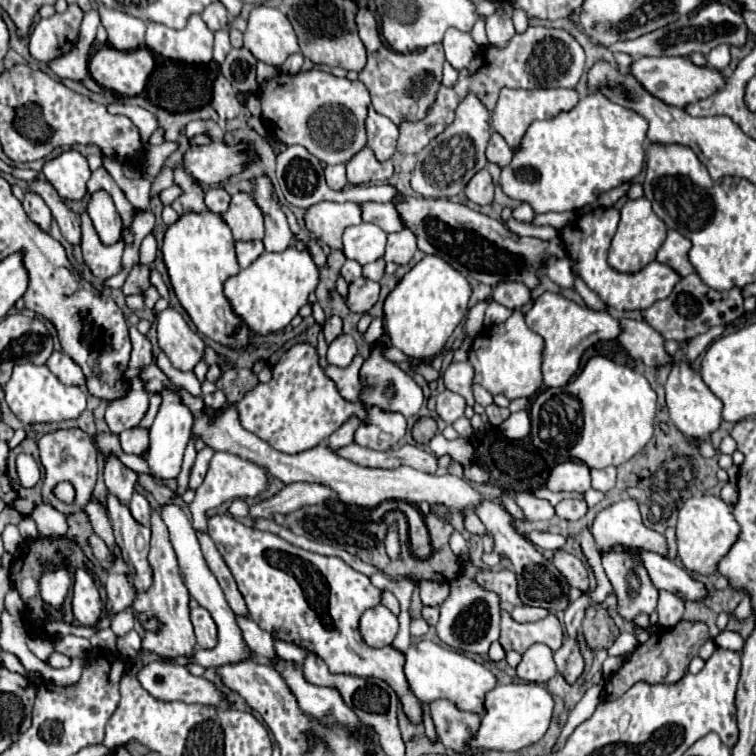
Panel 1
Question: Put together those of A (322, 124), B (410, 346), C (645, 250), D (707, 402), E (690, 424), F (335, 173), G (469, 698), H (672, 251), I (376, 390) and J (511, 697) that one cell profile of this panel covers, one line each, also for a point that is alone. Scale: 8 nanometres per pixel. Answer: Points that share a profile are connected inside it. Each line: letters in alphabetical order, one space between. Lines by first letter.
A
B
C
D E
F
G
H
I
J

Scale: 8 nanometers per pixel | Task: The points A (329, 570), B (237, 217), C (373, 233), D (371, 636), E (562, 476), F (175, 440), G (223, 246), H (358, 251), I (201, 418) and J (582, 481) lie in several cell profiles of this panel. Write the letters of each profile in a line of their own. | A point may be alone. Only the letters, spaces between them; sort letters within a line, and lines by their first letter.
A
B
C H
D
E J
F
G
I

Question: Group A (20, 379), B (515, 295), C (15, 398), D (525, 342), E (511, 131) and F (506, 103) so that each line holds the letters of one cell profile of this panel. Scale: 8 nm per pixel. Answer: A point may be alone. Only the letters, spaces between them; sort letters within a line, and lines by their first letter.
A C
B
D
E F

